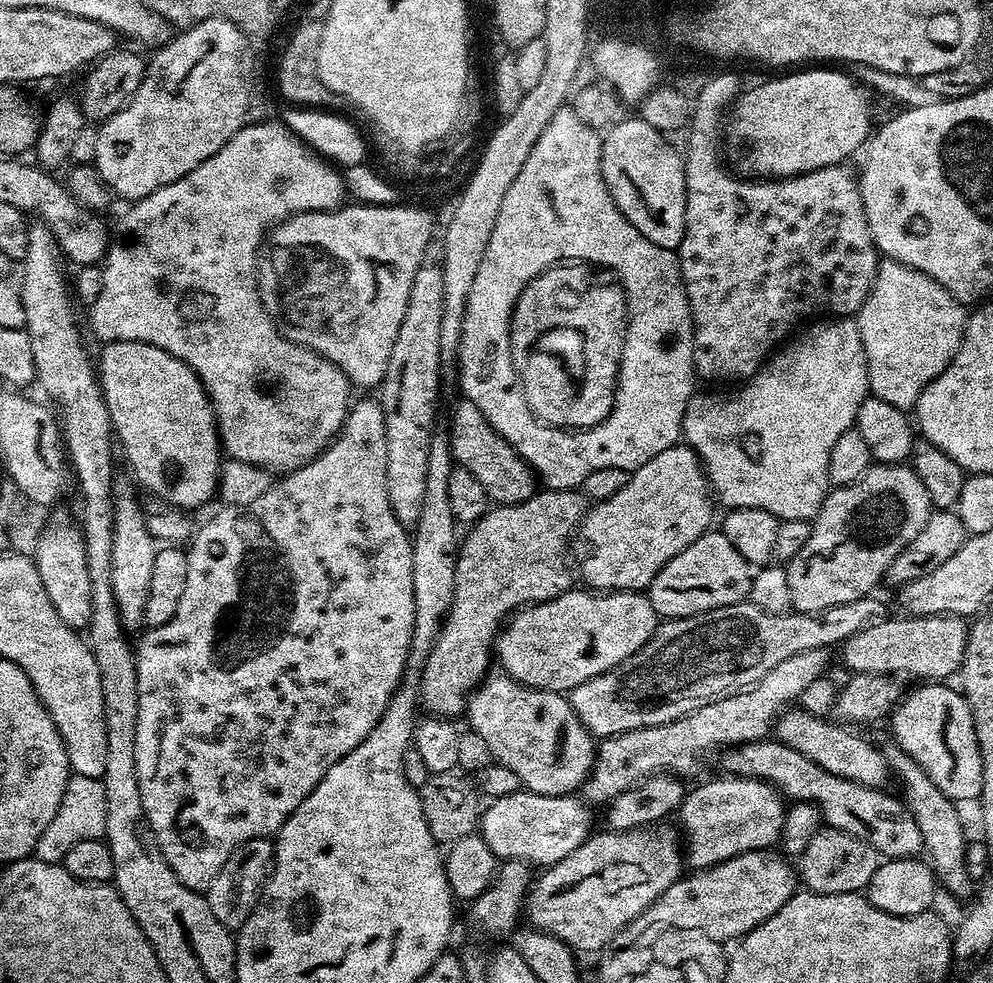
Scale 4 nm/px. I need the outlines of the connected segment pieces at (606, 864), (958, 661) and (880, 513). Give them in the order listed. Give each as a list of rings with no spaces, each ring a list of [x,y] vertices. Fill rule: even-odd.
[[[668,826],[655,830],[651,827],[633,828],[631,832],[603,830],[589,836],[574,854],[566,854],[566,858],[545,867],[541,871],[544,873],[535,877],[526,901],[526,920],[528,916],[533,929],[556,936],[577,953],[599,953],[631,920],[638,918],[638,914],[647,910],[675,880],[680,879],[682,844],[678,836],[676,841],[675,834],[664,827]]]
[[[901,615],[901,620],[886,618],[878,626],[867,630],[858,630],[851,638],[844,641],[844,664],[849,673],[878,674],[879,676],[917,676],[920,682],[944,682],[961,671],[966,646],[968,645],[969,621],[963,616],[910,616]]]
[[[873,463],[865,472],[859,476],[854,482],[849,484],[841,484],[833,487],[828,495],[824,497],[822,506],[816,512],[814,519],[811,521],[812,529],[806,538],[806,546],[802,546],[802,550],[798,550],[798,554],[794,554],[792,560],[787,561],[788,582],[790,584],[790,602],[793,609],[798,612],[821,612],[830,606],[842,606],[842,602],[854,602],[858,598],[869,595],[873,591],[872,588],[876,583],[885,579],[885,572],[894,558],[910,544],[918,534],[918,530],[922,530],[922,526],[926,526],[926,522],[933,514],[932,503],[930,502],[930,494],[926,494],[926,486],[922,486],[922,482],[918,478],[918,474],[907,463],[902,464],[878,464]]]

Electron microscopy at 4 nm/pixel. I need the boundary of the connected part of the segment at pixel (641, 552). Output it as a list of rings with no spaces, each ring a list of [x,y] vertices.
[[[683,442],[662,450],[662,454],[635,469],[618,494],[595,501],[585,511],[570,544],[579,579],[581,576],[589,589],[600,592],[647,589],[670,558],[713,527],[712,504],[714,500],[695,450]]]

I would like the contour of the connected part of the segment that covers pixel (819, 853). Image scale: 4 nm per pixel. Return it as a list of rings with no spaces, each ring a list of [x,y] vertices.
[[[821,827],[810,838],[804,855],[799,857],[798,872],[806,883],[807,891],[825,892],[860,892],[867,889],[874,870],[882,863],[882,857],[874,846],[862,842],[862,838],[846,834],[837,828]]]

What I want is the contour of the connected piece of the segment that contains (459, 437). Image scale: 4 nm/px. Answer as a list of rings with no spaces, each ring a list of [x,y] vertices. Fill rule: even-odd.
[[[463,398],[457,400],[452,408],[452,417],[446,425],[453,461],[459,467],[470,470],[470,474],[474,474],[478,482],[482,482],[489,501],[497,505],[526,502],[538,488],[538,480],[532,469],[514,451],[512,445],[492,429],[478,406],[474,406],[474,402]]]

